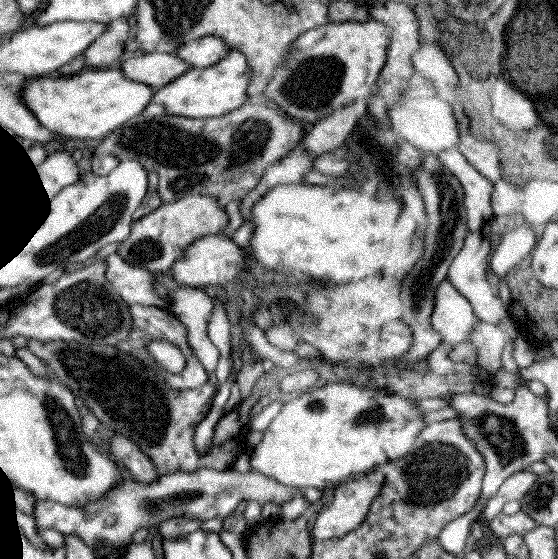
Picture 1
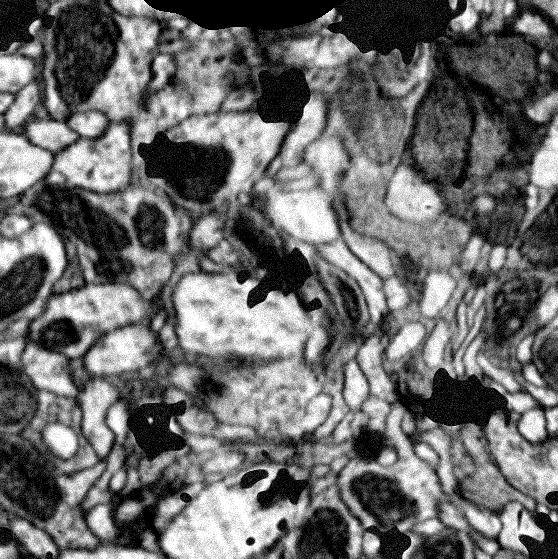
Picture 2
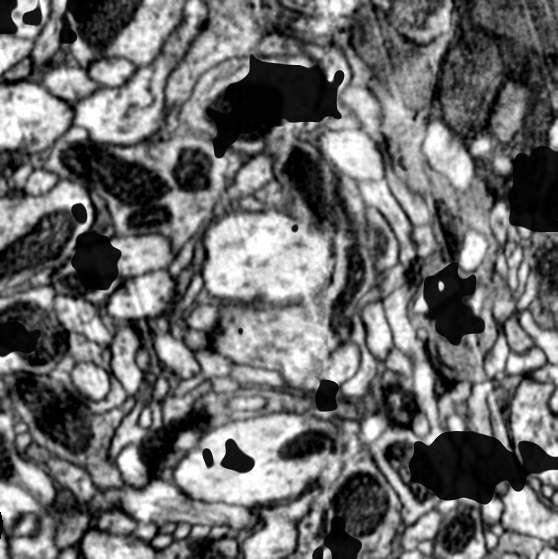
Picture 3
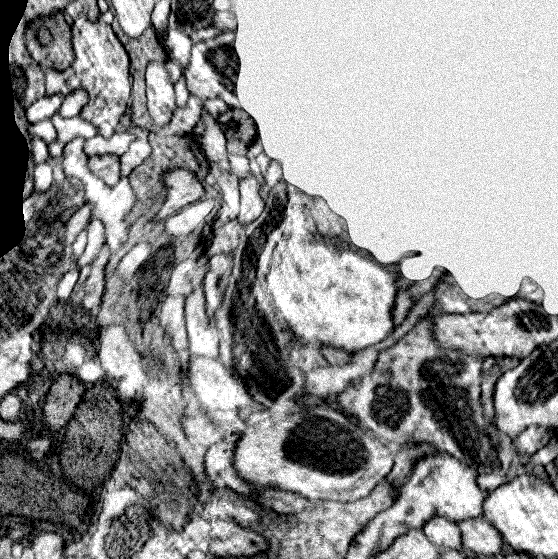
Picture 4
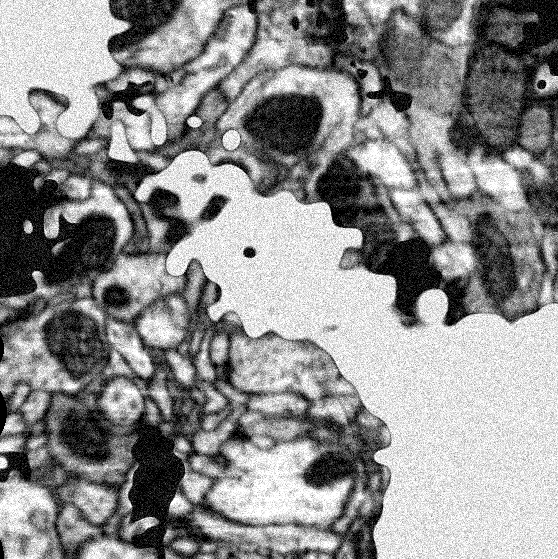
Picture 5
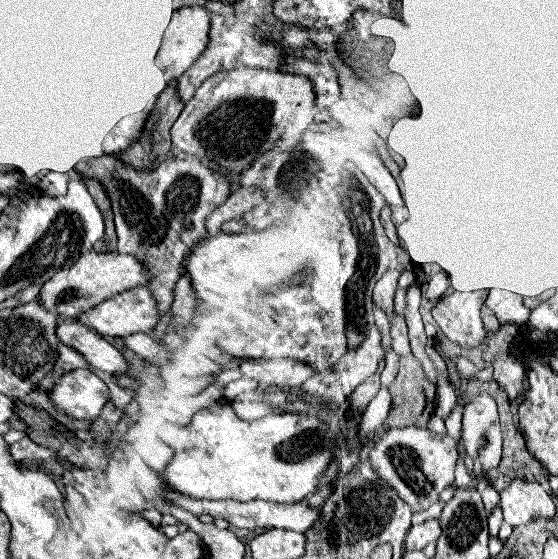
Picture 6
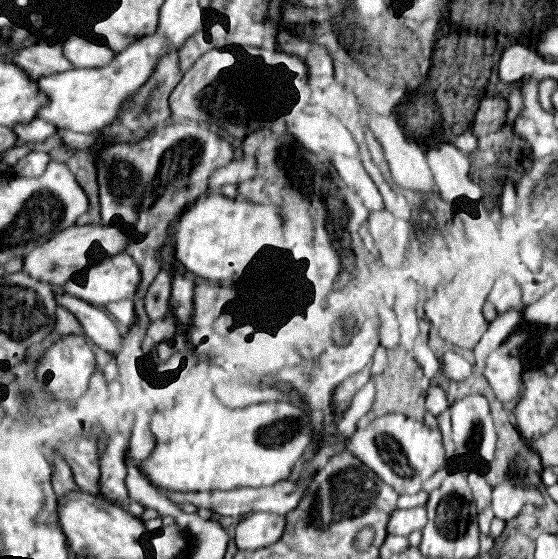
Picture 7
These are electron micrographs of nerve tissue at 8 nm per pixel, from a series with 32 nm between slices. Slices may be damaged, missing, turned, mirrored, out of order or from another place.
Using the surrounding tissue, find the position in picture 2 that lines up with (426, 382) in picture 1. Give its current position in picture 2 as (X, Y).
(328, 450)

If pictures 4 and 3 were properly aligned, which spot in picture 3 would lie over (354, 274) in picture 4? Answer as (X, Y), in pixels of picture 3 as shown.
(238, 280)

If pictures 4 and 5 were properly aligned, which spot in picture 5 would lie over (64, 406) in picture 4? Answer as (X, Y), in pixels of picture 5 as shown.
(535, 121)

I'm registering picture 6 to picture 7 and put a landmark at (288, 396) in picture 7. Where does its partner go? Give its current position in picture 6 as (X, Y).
(305, 409)

